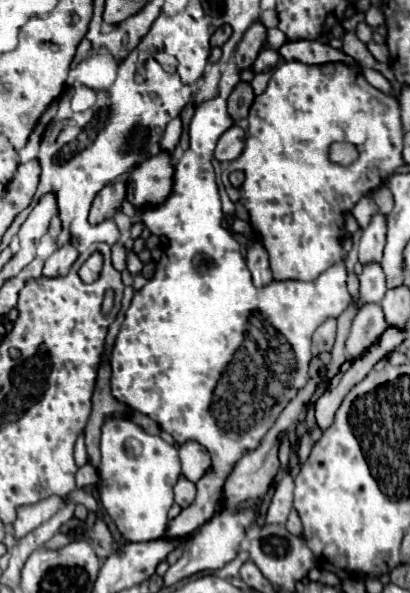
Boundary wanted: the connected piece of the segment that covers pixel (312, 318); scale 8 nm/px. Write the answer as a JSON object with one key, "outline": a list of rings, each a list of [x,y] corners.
{"outline":[[[228,62],[220,78],[218,96],[202,102],[190,122],[190,148],[176,164],[172,194],[166,202],[146,208],[140,214],[150,232],[164,234],[170,238],[170,244],[156,264],[154,278],[134,294],[110,354],[112,396],[132,410],[152,418],[164,432],[172,434],[176,444],[196,440],[212,456],[210,472],[196,484],[196,500],[182,510],[178,518],[170,520],[166,532],[168,538],[188,536],[214,516],[222,498],[222,486],[234,464],[246,452],[258,448],[264,434],[294,398],[288,390],[300,390],[308,382],[308,364],[312,358],[310,338],[314,330],[324,320],[338,318],[352,300],[346,290],[344,262],[334,264],[314,282],[274,280],[266,288],[256,288],[242,252],[238,250],[238,242],[226,228],[222,228],[222,208],[212,158],[218,138],[232,126],[232,118],[226,112],[226,100],[238,82],[240,72],[236,72],[236,64]]]}

